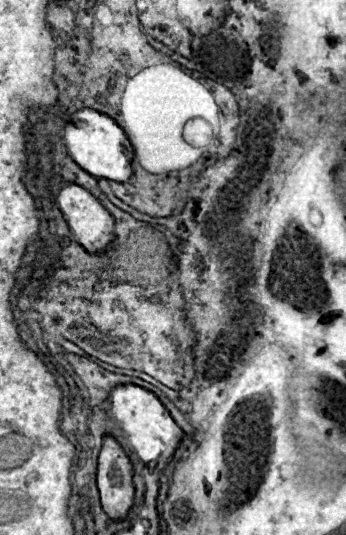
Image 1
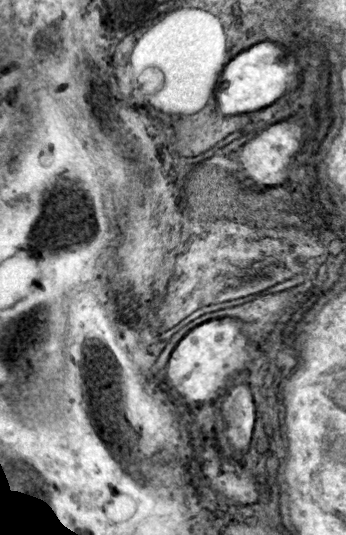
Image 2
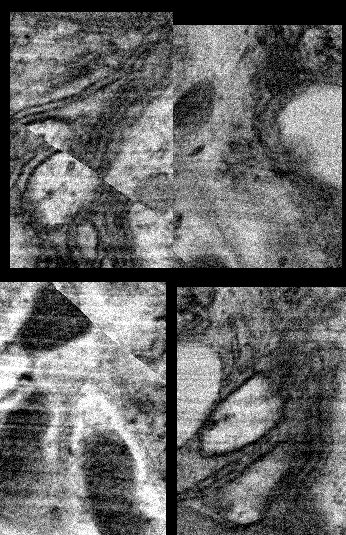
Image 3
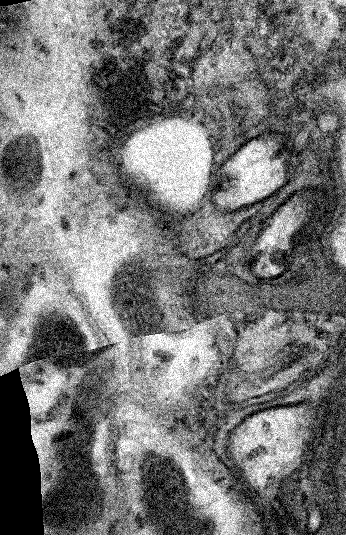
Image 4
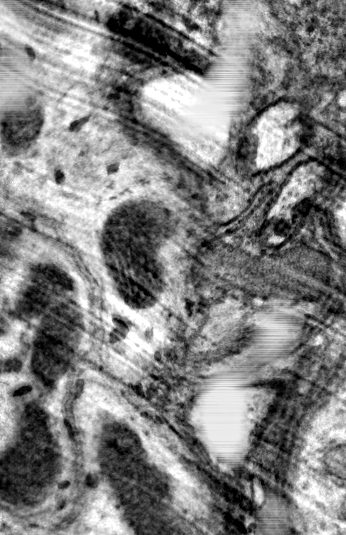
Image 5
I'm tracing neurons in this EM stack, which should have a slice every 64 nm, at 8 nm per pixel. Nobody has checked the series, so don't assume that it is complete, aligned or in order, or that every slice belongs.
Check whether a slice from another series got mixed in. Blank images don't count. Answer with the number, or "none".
none

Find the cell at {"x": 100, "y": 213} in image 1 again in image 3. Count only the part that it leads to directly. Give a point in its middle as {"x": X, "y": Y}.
{"x": 245, "y": 499}

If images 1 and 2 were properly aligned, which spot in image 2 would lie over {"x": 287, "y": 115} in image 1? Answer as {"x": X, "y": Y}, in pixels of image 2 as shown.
{"x": 70, "y": 62}

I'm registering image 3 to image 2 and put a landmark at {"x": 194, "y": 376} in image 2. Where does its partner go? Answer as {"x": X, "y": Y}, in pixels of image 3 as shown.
{"x": 45, "y": 203}

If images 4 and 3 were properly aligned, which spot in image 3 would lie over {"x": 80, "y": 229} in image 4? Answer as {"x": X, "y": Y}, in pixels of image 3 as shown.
{"x": 234, "y": 184}

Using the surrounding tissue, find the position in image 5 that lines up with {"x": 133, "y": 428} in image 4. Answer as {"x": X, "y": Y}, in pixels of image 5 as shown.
{"x": 90, "y": 388}

